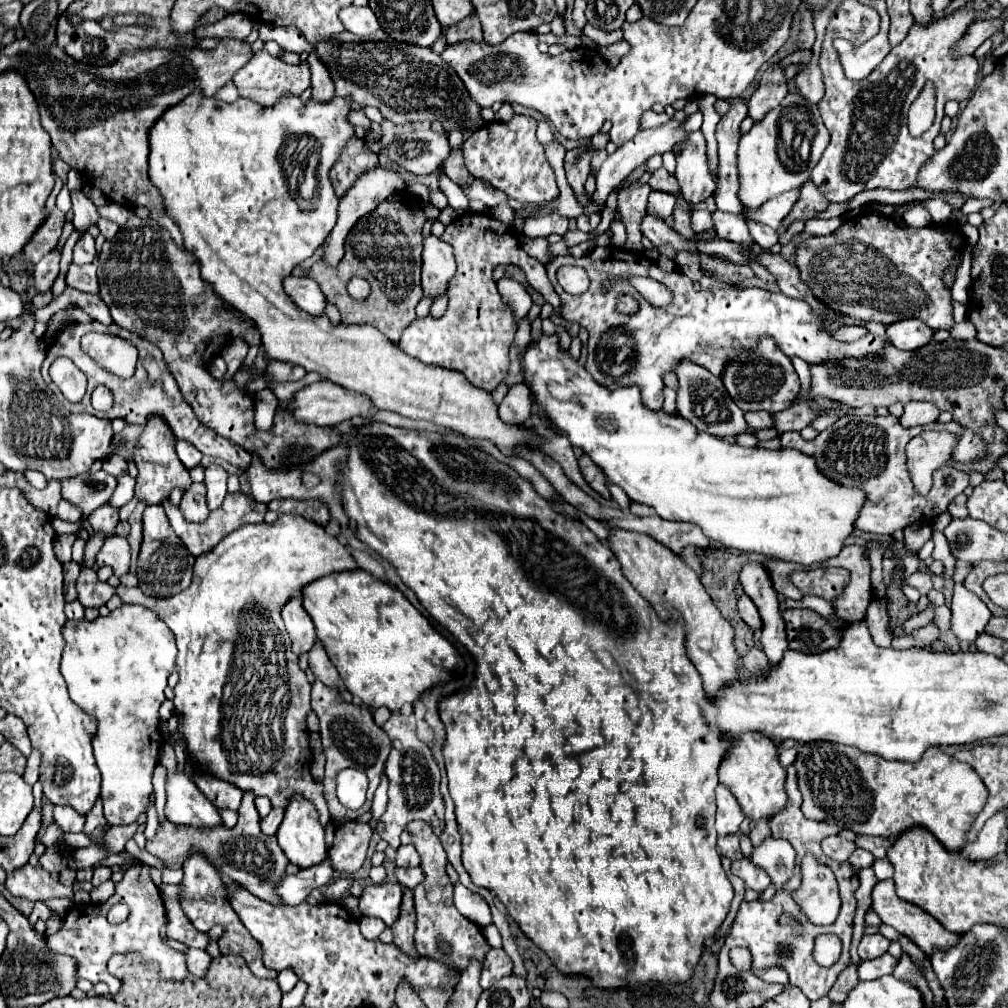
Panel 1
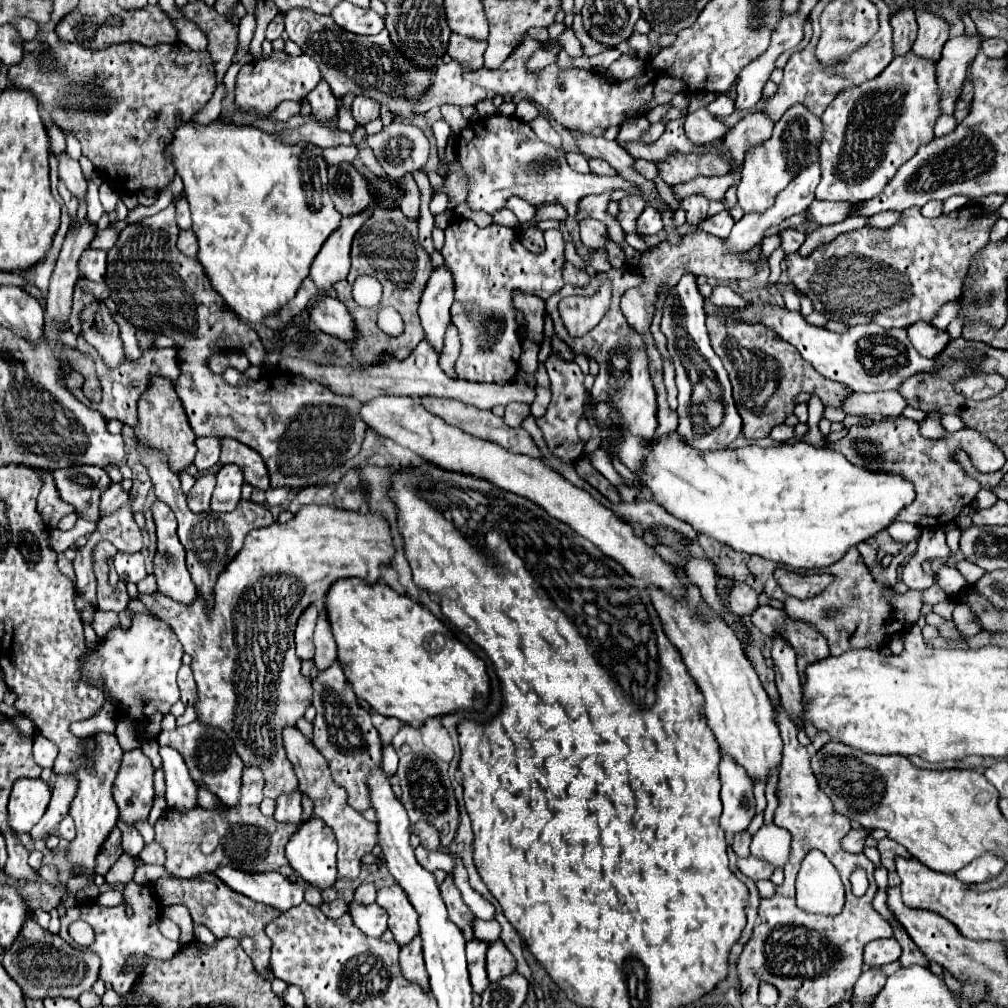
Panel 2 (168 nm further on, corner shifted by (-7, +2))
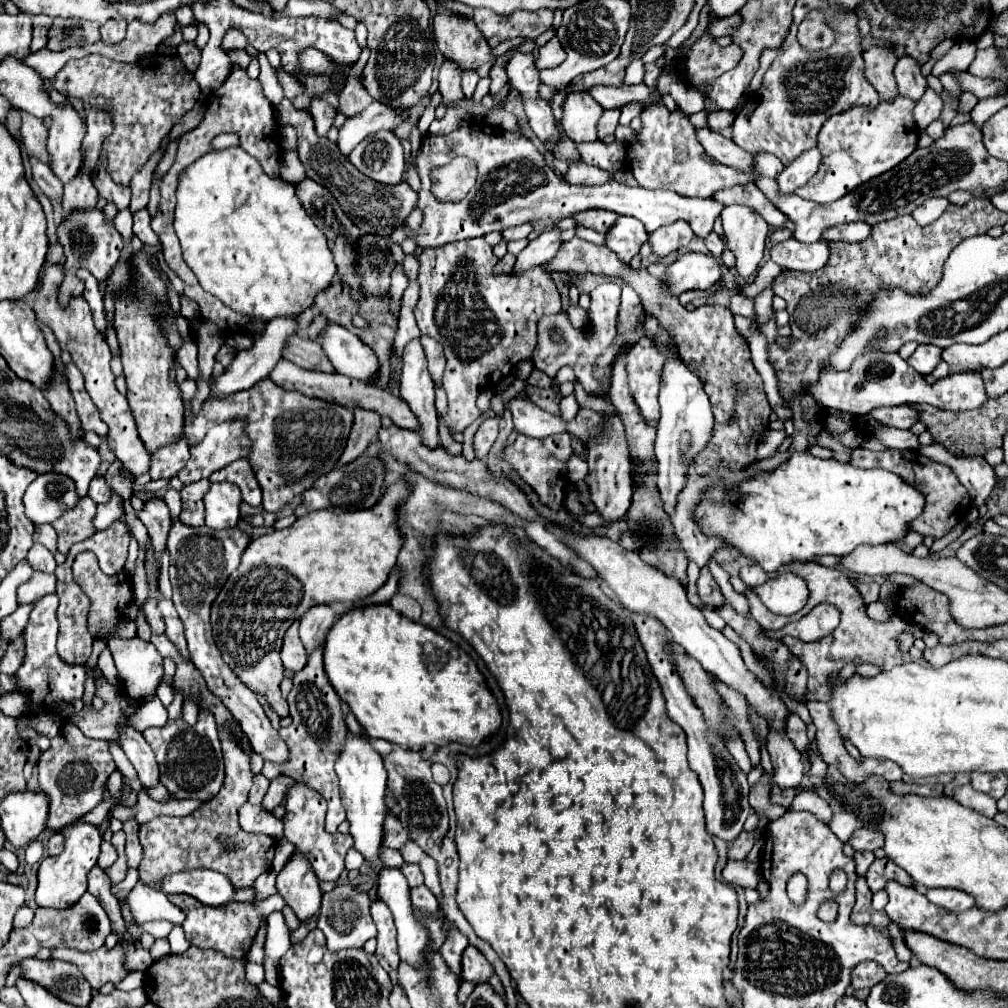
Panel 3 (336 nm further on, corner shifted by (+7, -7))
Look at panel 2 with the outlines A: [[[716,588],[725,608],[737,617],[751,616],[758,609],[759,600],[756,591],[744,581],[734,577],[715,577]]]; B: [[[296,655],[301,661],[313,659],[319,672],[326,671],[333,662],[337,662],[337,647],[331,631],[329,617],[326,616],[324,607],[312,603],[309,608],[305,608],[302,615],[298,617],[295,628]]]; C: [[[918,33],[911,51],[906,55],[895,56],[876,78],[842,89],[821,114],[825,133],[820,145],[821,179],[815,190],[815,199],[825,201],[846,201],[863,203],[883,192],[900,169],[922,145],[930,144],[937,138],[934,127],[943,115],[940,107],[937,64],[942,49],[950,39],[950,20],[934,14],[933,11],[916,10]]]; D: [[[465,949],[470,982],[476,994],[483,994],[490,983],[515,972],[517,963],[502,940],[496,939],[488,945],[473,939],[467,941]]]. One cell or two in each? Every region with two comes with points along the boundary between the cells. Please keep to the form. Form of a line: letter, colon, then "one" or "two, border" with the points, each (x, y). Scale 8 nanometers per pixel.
A: two, border (737, 582), (730, 588), (727, 597), (730, 611)
B: two, border (320, 607), (312, 633), (313, 658)
C: two, border (911, 51), (923, 58), (935, 59), (937, 61)
D: two, border (489, 945), (486, 948), (485, 954), (485, 970), (487, 979), (490, 982)

